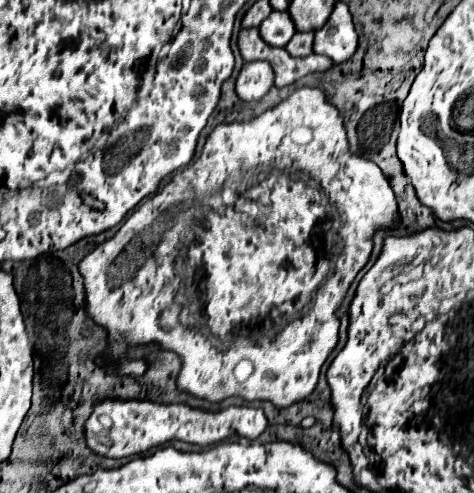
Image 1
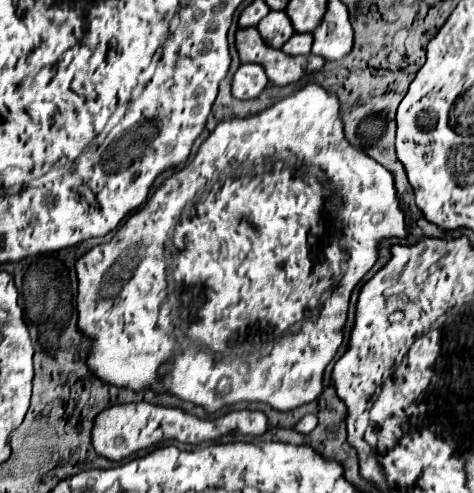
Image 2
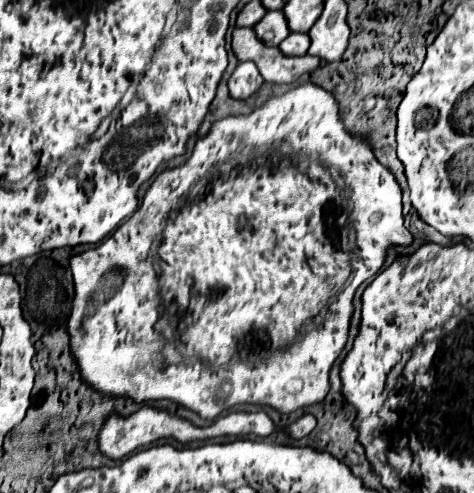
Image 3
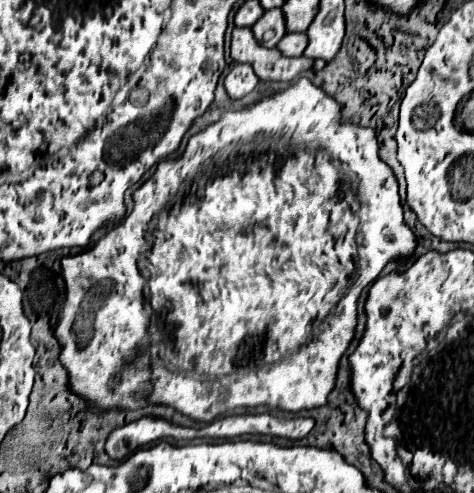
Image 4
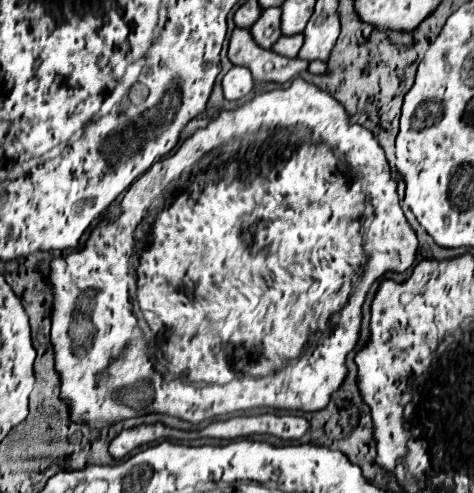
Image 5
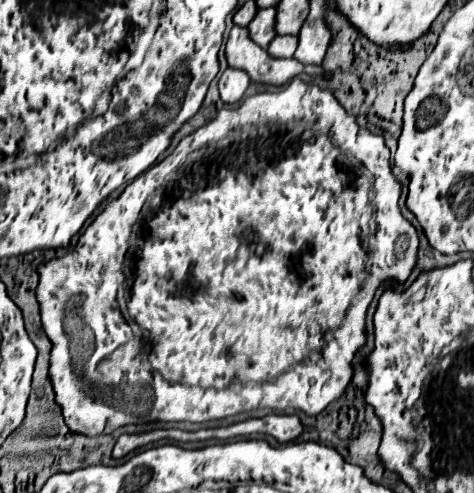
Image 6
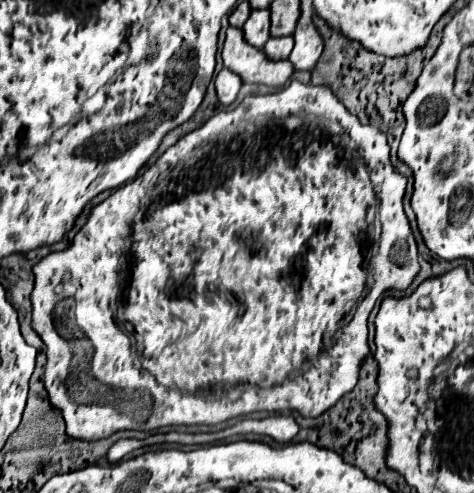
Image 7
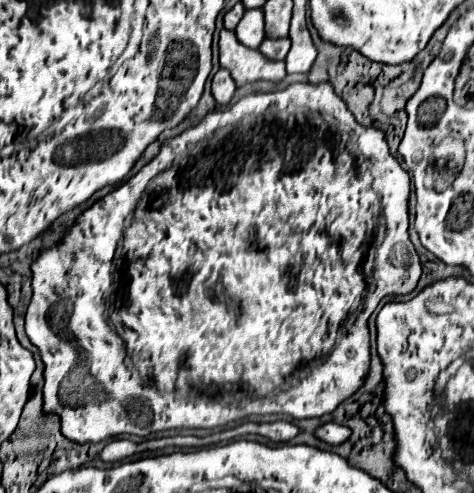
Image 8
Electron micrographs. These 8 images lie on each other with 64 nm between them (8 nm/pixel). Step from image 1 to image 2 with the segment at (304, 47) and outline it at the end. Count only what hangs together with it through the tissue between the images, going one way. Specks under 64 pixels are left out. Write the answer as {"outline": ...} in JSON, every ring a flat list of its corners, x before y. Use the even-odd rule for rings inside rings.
{"outline":[[294,34,284,46,282,50,288,52,310,52,312,48,312,34]]}

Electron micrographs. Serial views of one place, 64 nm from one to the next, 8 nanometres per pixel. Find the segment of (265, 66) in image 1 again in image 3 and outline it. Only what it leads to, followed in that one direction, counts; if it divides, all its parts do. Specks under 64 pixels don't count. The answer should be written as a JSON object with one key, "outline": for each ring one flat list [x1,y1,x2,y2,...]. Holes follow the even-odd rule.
{"outline":[[242,62,238,64,238,68,234,70,234,74,228,80,228,88,230,88,230,96,232,98,250,98,254,92,260,90,260,86,264,84,262,74,258,72,256,64,252,62]]}

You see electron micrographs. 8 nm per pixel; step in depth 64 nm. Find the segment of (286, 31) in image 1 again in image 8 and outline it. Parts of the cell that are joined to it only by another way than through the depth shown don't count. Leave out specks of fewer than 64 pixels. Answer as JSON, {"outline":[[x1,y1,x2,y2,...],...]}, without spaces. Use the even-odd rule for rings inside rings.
{"outline":[[246,10,244,20,236,26,238,40,248,48,258,48,266,34,264,34,264,12,262,10]]}

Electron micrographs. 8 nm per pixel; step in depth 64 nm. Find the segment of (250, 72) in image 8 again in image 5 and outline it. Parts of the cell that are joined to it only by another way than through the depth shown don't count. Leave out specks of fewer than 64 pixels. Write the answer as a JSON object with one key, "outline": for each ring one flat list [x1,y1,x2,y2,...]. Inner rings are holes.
{"outline":[[236,28,230,38,228,58,232,64,250,68,254,80,258,82,288,82,296,78,300,72,308,70,308,60,280,56,272,50,264,50,256,46,250,30]]}

